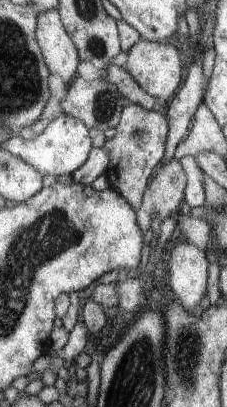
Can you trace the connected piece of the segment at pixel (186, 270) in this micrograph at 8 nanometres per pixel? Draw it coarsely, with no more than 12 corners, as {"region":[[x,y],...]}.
{"region":[[178,243],[168,259],[170,287],[193,311],[206,293],[201,248]]}

